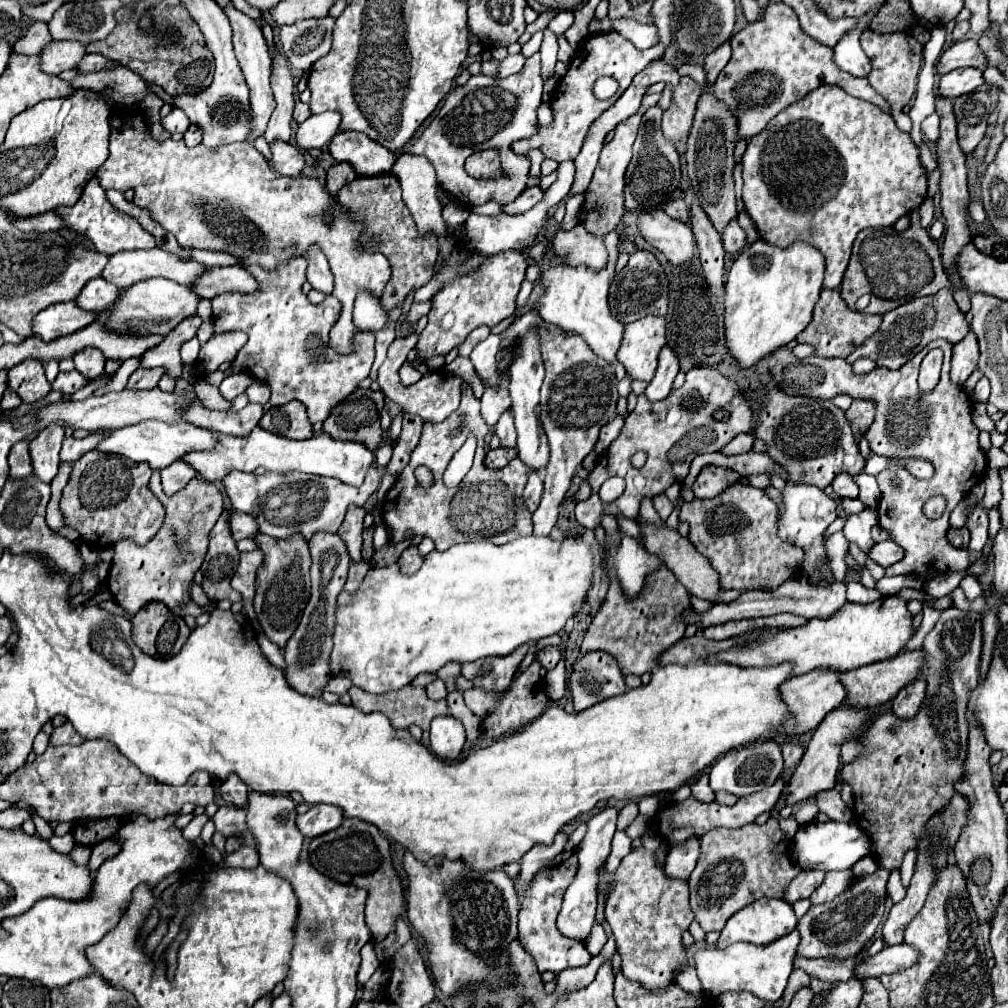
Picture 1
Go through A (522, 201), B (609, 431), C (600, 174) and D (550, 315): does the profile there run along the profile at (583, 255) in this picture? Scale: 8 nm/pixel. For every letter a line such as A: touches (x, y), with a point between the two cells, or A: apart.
A: apart
B: apart
C: touches (589, 231)
D: touches (588, 265)

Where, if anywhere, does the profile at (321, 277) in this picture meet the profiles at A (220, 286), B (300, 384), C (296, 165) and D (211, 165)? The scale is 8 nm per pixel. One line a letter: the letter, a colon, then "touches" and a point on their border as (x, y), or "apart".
A: apart
B: touches (305, 268)
C: apart
D: touches (326, 260)

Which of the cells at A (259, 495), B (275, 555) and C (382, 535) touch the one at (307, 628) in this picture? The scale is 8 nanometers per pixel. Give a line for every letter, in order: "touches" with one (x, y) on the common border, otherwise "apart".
A: touches (323, 531)
B: touches (309, 596)
C: apart

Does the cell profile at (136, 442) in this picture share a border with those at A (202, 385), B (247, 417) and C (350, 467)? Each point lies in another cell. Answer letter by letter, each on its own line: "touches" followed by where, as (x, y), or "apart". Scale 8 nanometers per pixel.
A: apart
B: touches (197, 425)
C: touches (202, 449)

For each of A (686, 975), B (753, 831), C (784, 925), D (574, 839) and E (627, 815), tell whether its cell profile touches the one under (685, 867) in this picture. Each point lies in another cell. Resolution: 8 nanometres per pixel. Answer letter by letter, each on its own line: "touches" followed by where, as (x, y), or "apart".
A: apart
B: touches (697, 859)
C: apart
D: apart
E: apart

